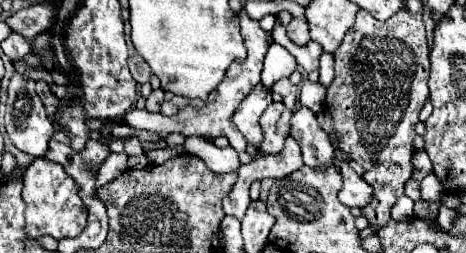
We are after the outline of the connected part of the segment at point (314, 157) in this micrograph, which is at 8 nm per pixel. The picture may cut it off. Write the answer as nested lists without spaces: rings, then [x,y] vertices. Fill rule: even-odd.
[[[299,106],[291,118],[291,136],[301,146],[303,162],[315,170],[327,170],[335,166],[335,150],[329,136],[317,124],[315,114],[309,108]]]

